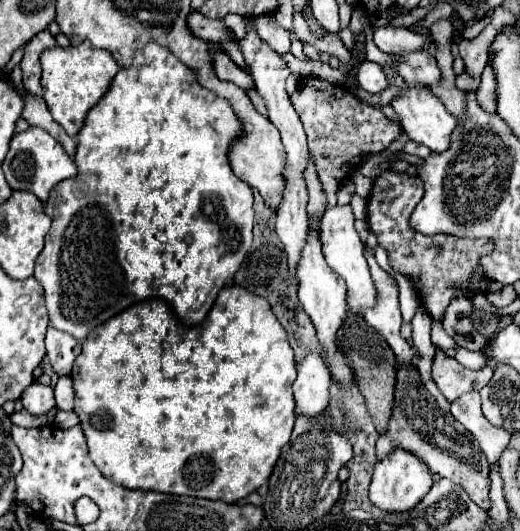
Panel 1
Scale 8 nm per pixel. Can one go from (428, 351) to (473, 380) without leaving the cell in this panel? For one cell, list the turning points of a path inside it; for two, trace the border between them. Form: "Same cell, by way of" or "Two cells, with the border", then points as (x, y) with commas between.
Two cells, with the border (437, 348), (432, 366), (432, 378), (438, 385), (440, 392), (452, 403)

